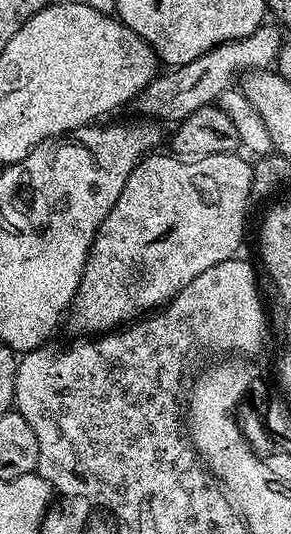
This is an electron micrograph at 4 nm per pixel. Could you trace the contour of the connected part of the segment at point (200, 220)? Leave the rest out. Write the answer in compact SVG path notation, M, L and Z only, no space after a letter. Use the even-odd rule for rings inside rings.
M152 152L144 157L142 162L129 172L129 180L125 180L125 188L121 188L121 196L117 196L117 204L109 208L109 214L101 224L99 231L95 234L93 244L87 253L85 268L81 276L81 282L75 292L74 301L69 307L69 320L71 316L71 326L75 330L80 330L83 336L98 336L113 330L118 330L121 326L126 326L138 319L146 316L171 302L185 288L185 284L193 284L201 272L213 268L213 264L221 264L221 260L229 260L240 253L239 245L243 242L243 229L247 226L247 201L252 201L251 193L251 172L252 163L239 158L238 153L218 154L217 156L205 156L204 158L192 157L188 160L183 156L176 156L174 153L159 154Z

